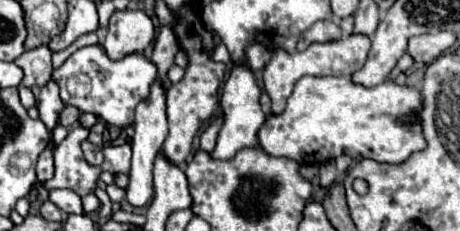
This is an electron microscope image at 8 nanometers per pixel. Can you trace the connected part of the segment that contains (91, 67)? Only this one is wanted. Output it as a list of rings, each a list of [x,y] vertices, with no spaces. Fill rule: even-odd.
[[[99,44],[79,48],[63,62],[63,66],[55,68],[53,76],[51,76],[51,80],[61,90],[61,100],[65,104],[73,104],[81,112],[99,114],[107,124],[115,124],[121,128],[133,122],[133,110],[141,100],[145,100],[149,96],[149,88],[155,82],[155,78],[157,78],[157,66],[153,62],[149,62],[143,54],[129,54],[121,60],[109,60]],[[79,76],[89,78],[87,92],[69,90],[69,82]]]

